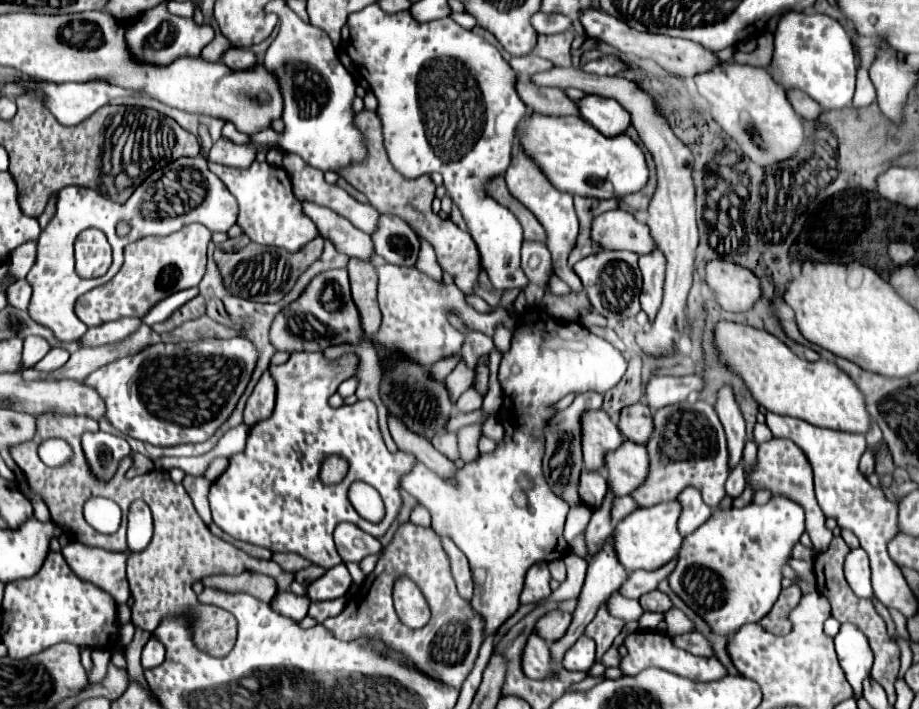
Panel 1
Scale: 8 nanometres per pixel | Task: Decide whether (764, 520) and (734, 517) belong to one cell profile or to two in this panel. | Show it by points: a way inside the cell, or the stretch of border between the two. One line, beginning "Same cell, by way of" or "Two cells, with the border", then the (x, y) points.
Same cell, by way of (749, 517)

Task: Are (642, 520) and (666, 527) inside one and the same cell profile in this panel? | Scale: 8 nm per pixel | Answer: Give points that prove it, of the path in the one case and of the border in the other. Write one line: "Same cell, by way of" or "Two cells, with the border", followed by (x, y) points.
Same cell, by way of (654, 526)

